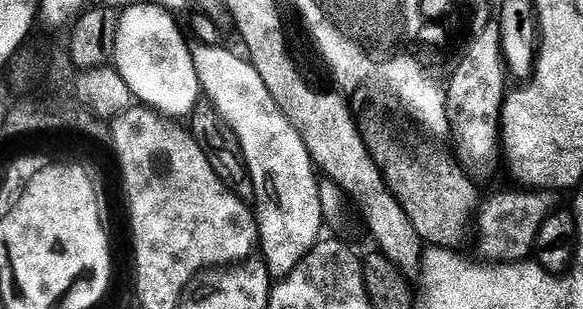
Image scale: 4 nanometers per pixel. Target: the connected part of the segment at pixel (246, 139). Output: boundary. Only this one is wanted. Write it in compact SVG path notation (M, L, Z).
M193 45L194 72L198 72L203 97L215 106L220 119L235 132L236 139L240 141L240 154L248 165L246 174L251 178L256 193L254 213L256 225L260 227L258 250L261 255L264 253L262 261L269 271L289 272L314 249L322 238L320 229L324 226L326 213L321 202L322 190L316 183L318 170L312 157L308 155L302 136L294 128L294 124L290 124L288 117L280 111L278 104L274 104L262 76L258 76L258 72L252 67L247 57L240 55L239 58L234 51L224 49L223 45Z

